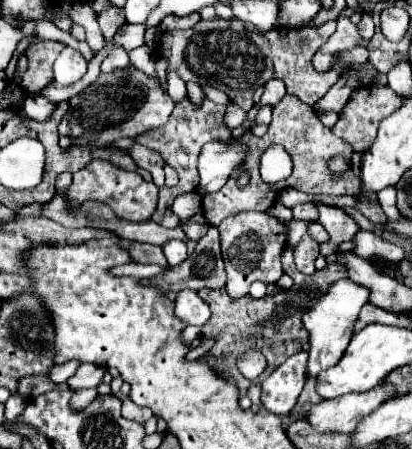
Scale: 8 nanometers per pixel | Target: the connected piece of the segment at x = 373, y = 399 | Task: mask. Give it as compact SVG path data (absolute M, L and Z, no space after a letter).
M378 385L366 393L320 401L306 413L306 421L320 433L350 433L364 415L370 415L390 397L394 397L394 389L390 385Z

